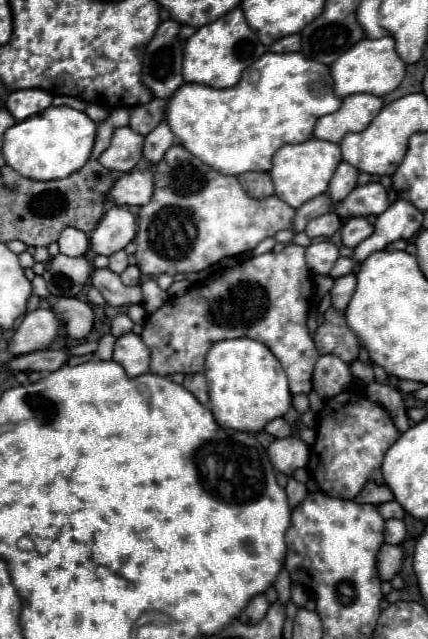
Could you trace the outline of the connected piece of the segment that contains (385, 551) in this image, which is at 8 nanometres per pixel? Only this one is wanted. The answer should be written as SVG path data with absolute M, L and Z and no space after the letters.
M382 544L378 552L378 576L380 580L392 580L402 566L402 548L392 544Z

